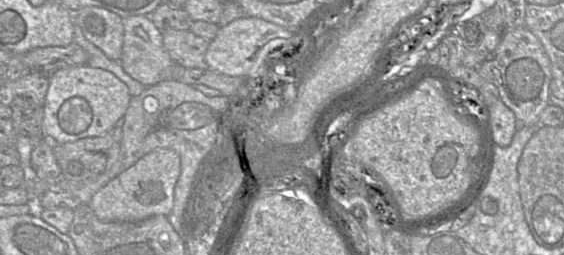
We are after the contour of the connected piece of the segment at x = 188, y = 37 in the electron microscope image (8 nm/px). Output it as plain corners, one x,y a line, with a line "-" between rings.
161,30
163,44
171,59
186,68
208,69
205,54
210,41
190,30

